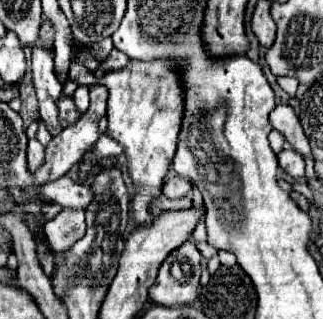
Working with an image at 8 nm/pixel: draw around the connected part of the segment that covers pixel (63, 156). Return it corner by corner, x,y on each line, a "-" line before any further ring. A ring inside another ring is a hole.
91,85
91,87
89,87
89,95
89,109
81,115
81,119
79,119
75,125
65,127
65,129
63,129
57,137
53,137
51,143
47,145
45,163
33,173
33,179
35,179
33,183
36,185
45,185
45,183
49,183
49,181
55,181
55,179
63,177
63,175
95,145
95,141
99,139
101,133
99,133
97,125
99,125
99,119
107,113
107,87
105,87
105,85

